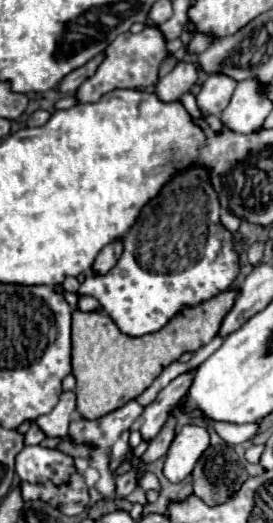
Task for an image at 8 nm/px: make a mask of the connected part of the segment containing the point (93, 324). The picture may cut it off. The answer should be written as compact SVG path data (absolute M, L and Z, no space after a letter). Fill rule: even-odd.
M228 289L212 299L198 305L184 307L176 313L160 331L148 333L144 337L124 335L110 315L102 311L92 313L72 313L72 373L76 377L76 397L78 413L86 419L98 419L130 399L144 393L152 381L160 375L164 367L186 351L194 353L202 345L208 345L214 335L218 335L224 317L230 313L238 297L238 291Z

